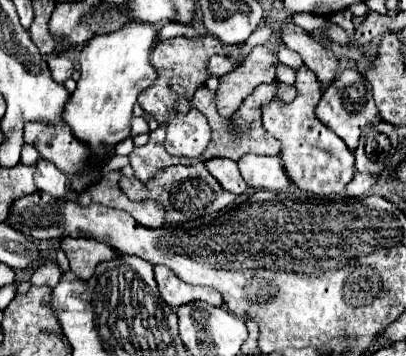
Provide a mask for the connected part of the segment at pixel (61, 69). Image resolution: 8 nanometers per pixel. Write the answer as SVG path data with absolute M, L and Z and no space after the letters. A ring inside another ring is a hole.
M52 55L50 61L48 61L48 67L50 67L52 79L56 79L58 83L64 83L64 81L70 79L72 73L74 73L74 65L72 65L72 61L66 59L64 55Z

